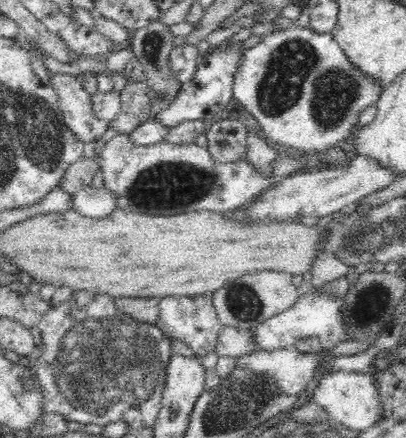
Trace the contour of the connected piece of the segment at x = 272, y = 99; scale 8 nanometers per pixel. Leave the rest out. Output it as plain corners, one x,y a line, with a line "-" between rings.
298,23
262,36
259,43
246,50
234,88
234,98
255,117
271,142
311,154
323,154
353,137
360,128
361,113
376,105
383,93
384,85
351,62
331,32
316,32

